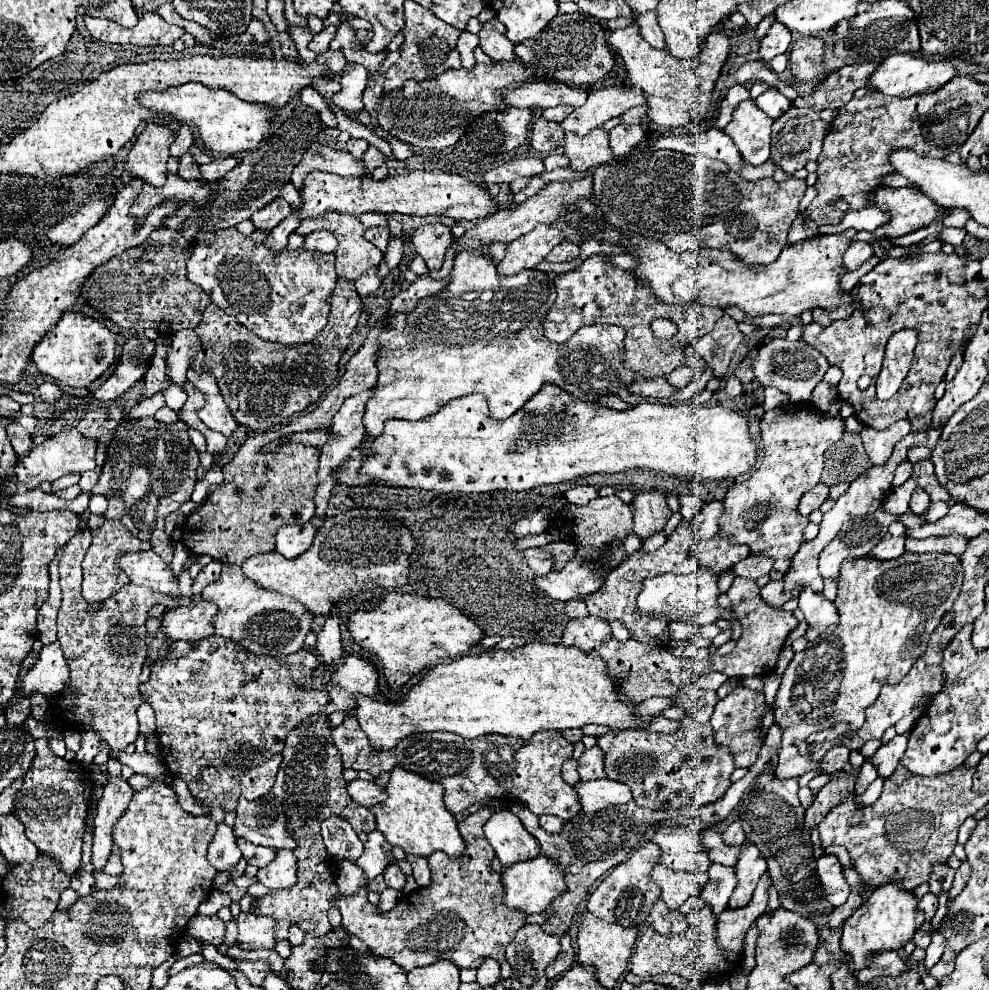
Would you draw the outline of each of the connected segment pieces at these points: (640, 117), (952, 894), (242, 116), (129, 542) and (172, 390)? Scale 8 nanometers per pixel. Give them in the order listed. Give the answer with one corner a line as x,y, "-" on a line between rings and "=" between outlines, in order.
641,105
641,107
633,107
633,109
629,109
627,113
623,113
623,115
621,115
621,119
623,119
621,123
625,123
625,125
643,123
645,117
647,117
647,105
=
965,861
965,863
961,863
959,871
955,873
955,881
953,881
953,887
951,887
951,891
949,891
949,899
955,899
955,897
957,897
957,895
963,891
963,887
967,885
969,873
971,873
969,863
967,863
967,861
=
197,83
171,87
163,93
149,91
149,93
143,93
139,101
147,109
167,113
169,117
175,117
191,125
199,133
205,147
225,155
235,155
241,151
255,149
259,141
269,133
271,121
277,117
275,109
269,109
259,103
245,103
239,97
233,97
233,93
225,89
207,89
205,85
197,85
=
105,519
103,525
91,533
93,533
93,541
91,541
91,547
83,559
83,597
87,601
105,601
113,593
117,593
117,589
131,583
129,577
125,577
125,571
121,571
121,567
117,565
117,561
125,553
147,551
147,549
151,549
151,545
133,537
129,533
129,529
125,529
125,525
121,525
121,521
=
169,385
169,387
165,389
165,403
167,403
169,409
179,411
181,405
185,403
185,399
187,399
187,393
185,393
181,387
177,387
177,385

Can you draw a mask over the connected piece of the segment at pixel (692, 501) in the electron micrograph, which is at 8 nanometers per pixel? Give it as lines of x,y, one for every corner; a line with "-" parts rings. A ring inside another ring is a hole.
695,495
681,497
681,515
683,519
691,519
701,509
701,501

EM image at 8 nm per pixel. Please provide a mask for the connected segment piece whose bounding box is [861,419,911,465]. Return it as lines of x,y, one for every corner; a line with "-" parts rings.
901,419
893,425
889,425
885,431
877,431
871,427
861,429
861,437
865,443
865,451
873,465
885,465
885,461
891,457
893,447
911,431
911,423

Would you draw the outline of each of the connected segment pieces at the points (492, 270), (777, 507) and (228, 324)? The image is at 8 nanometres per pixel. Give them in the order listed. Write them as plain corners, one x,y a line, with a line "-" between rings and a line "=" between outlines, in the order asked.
461,251
455,257
453,271
449,273
449,285
427,299
417,301
411,313
385,315
387,325
381,331
377,343
381,345
377,355
377,385
365,405
363,425
365,439
359,445
363,455
373,455
371,443
383,431
387,419
423,419
437,413
451,399
479,393
487,399
493,419
507,419
513,415
543,383
555,383
577,399
597,401
601,395
617,395
631,381
633,371
623,367
623,337
625,331
617,325
583,327
565,345
551,343
543,335
543,317
549,309
549,277
537,269
527,269
515,275
497,273
497,263
487,253
=
787,403
787,405
781,405
781,407
775,407
775,409
767,411
763,415
763,419
761,419
761,441
763,441
765,455
763,455
761,467
753,473
753,477
749,477
743,483
733,485
727,491
727,497
723,501
725,503
725,513
719,521
721,523
721,533
719,535
725,535
725,537
729,537
737,543
749,545
751,553
769,555
775,561
783,559
783,557
793,557
797,553
797,549
801,547
801,543
805,543
803,531
805,531
809,519
797,513
799,499
803,497
805,491
813,489
813,485
819,483
821,473
825,469
823,453
835,441
839,441
841,435
845,433
845,423
843,423
841,415
831,417
827,413
821,413
817,407
813,407
813,413
811,413
805,407
813,407
813,403
807,403
807,405
=
337,279
325,329
311,343
279,345
261,341
247,327
233,321
233,317
211,303
205,309
201,323
195,327
201,349
191,361
191,367
215,375
219,391
239,425
245,425
251,431
267,431
287,423
291,415
305,411
335,381
337,363
349,345
359,315
361,297
355,291
353,281

